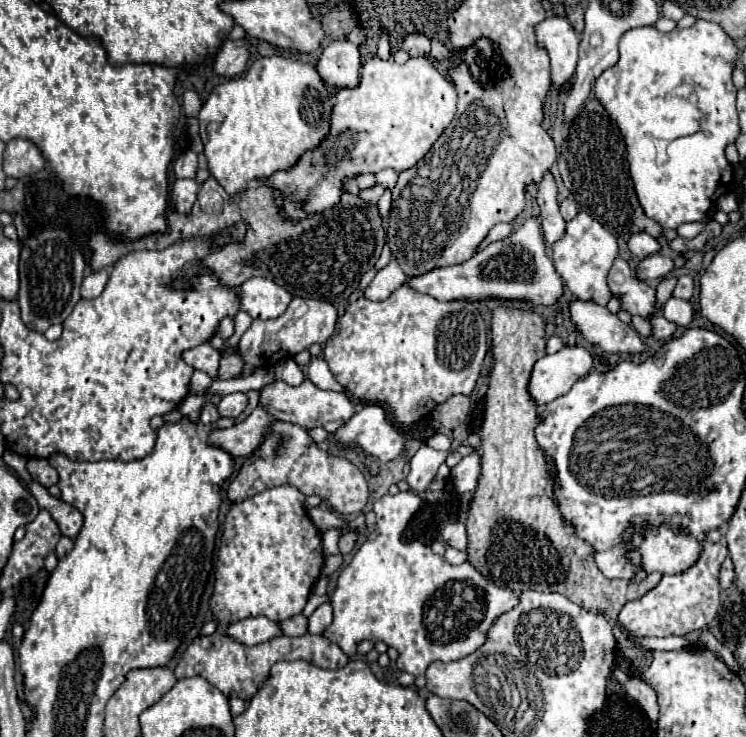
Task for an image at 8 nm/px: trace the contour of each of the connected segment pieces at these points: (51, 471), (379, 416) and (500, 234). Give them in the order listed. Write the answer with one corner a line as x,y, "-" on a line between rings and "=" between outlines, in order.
31,458
31,460
27,462
27,470
29,470
31,478
33,478
37,484
45,486
45,488
49,488
49,486
53,486
53,484
59,482
57,470
55,470
45,458
=
365,404
345,426
341,426
341,430
335,432
335,438
345,448
355,442
381,462
397,458
405,446
405,434
381,404
=
505,222
505,224
497,224
491,232
489,232
489,236
481,242
481,246
479,246
479,250
483,250
489,242
495,242
495,240
501,240
501,238
507,238
509,236
509,232
511,232
511,224
509,222

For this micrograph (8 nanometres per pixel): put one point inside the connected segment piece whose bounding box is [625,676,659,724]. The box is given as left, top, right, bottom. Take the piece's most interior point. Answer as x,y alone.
635,687

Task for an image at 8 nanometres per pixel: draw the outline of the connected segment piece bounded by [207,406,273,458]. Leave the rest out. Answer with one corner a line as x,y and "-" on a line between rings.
257,406
245,422
235,424
231,428
213,430
207,442
211,446
225,450
233,458
243,458
243,456
249,456
261,444
261,440
269,434
271,422
273,422
273,416
261,406

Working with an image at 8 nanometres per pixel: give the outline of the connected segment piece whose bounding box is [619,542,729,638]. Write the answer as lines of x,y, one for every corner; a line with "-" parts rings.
703,542
703,552
695,566
677,574
663,576
661,582
643,598
627,602
619,612
619,624
637,636
685,636
705,628
717,614
720,606
720,585
717,582
721,564
729,550
723,544

